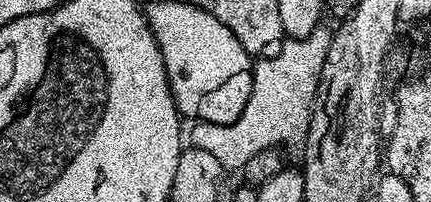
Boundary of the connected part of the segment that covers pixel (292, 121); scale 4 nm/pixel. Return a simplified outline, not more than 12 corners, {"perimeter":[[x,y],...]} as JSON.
{"perimeter":[[332,32],[257,59],[246,110],[193,123],[225,170],[303,145]]}

